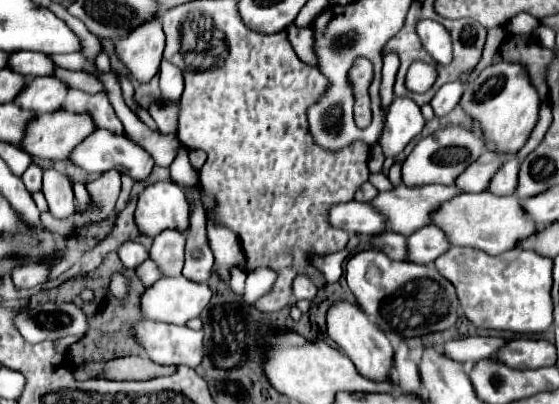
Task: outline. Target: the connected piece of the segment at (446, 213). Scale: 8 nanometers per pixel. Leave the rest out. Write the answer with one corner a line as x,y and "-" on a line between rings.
478,192
478,194
462,194
458,200
450,200
442,204
442,208
434,214
434,224
438,224
448,240
454,246
472,246
490,256
498,256
506,250
518,248
518,244
538,232
536,222
532,222
524,208
522,200
512,196
496,196
492,192

